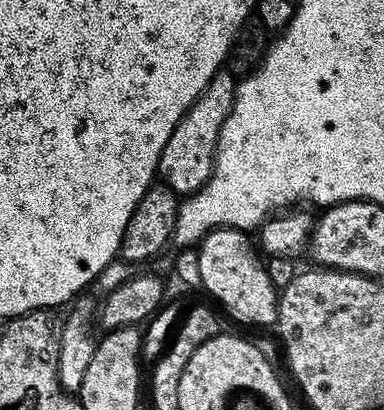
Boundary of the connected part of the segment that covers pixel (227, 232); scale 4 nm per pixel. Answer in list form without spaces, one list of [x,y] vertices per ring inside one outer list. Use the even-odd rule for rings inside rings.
[[[213,228],[202,237],[197,248],[201,288],[230,307],[240,318],[271,326],[277,322],[278,293],[245,235],[239,228]]]

